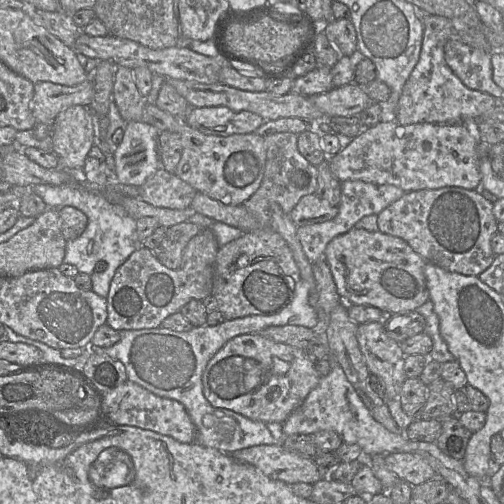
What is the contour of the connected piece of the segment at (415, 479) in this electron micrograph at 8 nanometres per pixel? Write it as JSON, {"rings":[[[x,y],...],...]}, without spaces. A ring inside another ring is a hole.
{"rings":[[[398,452],[385,455],[387,468],[413,488],[436,477],[435,471],[421,456]]]}

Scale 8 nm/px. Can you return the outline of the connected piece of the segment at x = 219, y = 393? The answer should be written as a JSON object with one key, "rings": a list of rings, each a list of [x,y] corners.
{"rings":[[[259,333],[239,335],[229,340],[208,362],[202,375],[203,394],[208,402],[256,421],[281,422],[297,409],[318,384],[320,375],[305,350],[272,341]]]}

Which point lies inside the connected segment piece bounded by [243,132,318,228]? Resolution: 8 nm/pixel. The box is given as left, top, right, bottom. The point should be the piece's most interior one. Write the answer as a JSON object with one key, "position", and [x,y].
{"position":[288,176]}

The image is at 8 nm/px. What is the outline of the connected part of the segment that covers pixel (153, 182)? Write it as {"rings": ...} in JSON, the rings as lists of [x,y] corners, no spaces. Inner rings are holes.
{"rings":[[[162,168],[138,189],[138,197],[158,208],[184,210],[190,208],[197,191],[175,174]]]}

